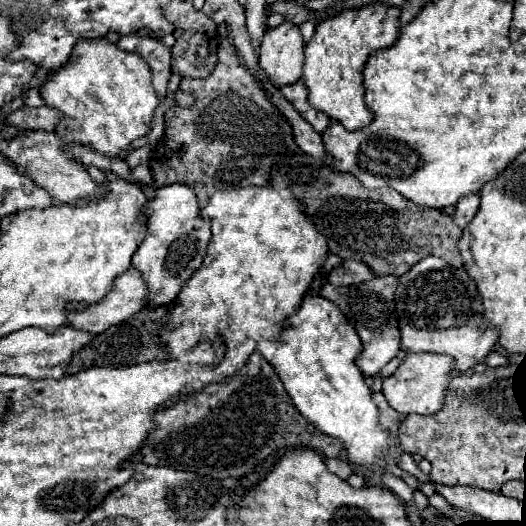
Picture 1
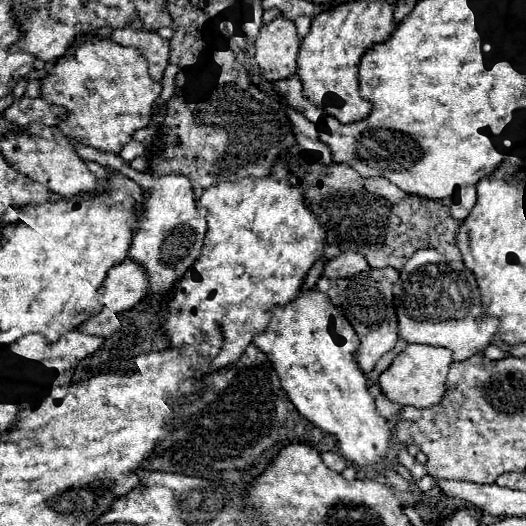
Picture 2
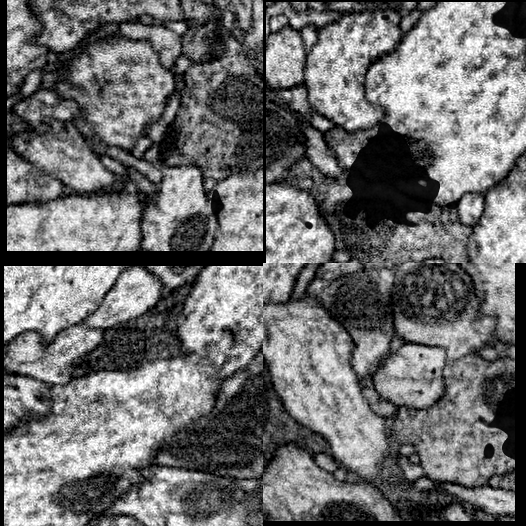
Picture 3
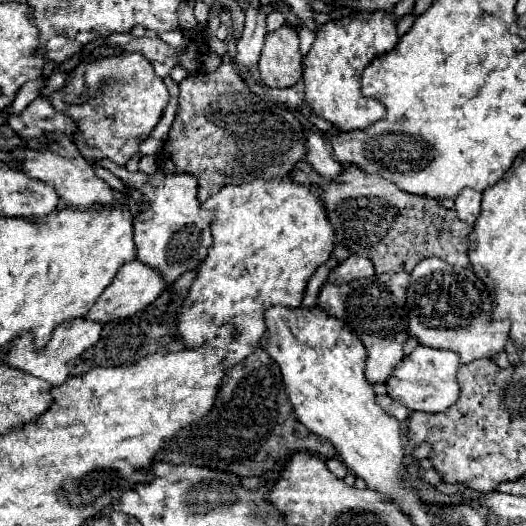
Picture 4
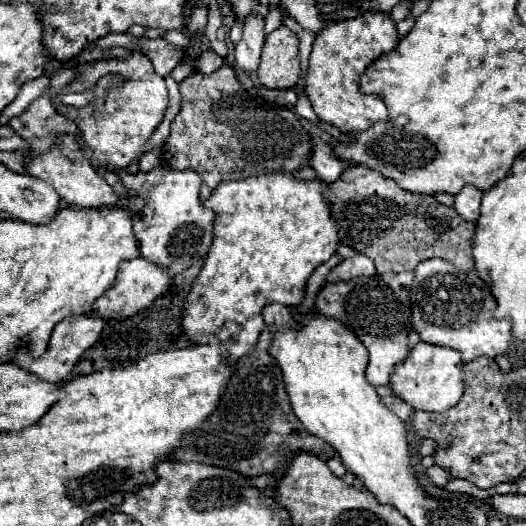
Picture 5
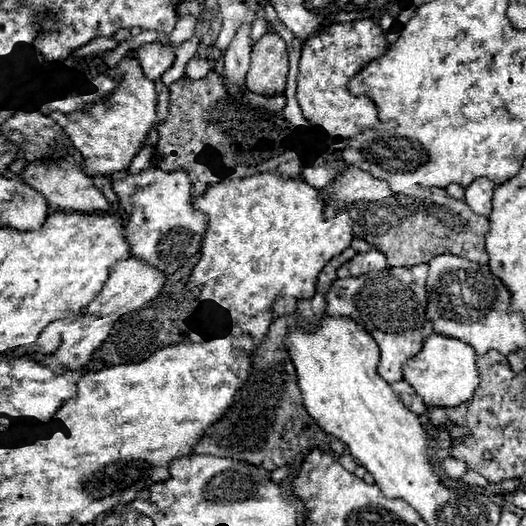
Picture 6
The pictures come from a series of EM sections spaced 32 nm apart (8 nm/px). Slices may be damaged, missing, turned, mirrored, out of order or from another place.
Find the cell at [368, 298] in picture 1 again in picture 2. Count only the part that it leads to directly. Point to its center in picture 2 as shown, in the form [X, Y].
[367, 300]

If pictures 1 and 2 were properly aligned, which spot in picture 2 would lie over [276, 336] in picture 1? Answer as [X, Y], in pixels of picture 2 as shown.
[272, 329]

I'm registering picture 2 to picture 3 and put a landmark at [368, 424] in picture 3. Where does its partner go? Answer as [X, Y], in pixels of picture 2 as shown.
[375, 423]

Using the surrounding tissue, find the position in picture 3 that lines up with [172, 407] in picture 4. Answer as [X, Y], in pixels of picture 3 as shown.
[175, 410]

